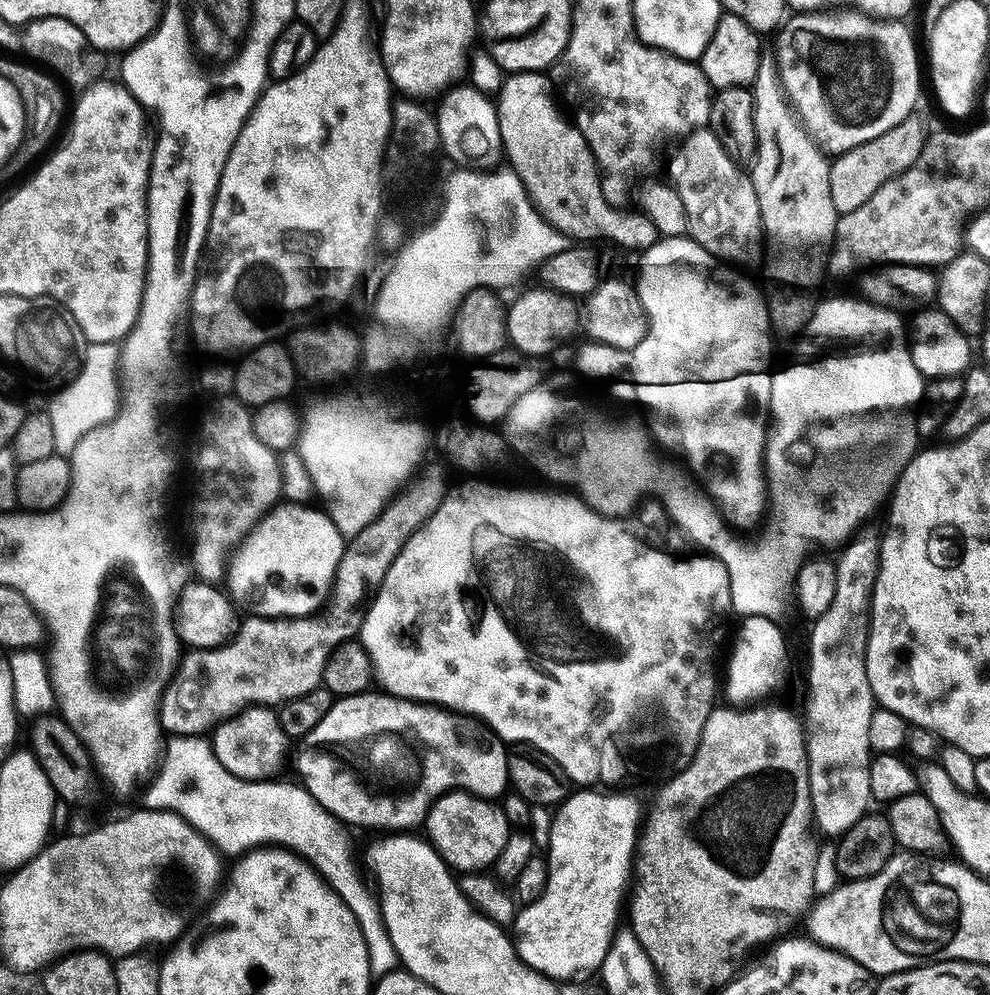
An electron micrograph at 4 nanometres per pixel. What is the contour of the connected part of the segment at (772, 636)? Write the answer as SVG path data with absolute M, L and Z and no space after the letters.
M745 616L739 622L736 645L728 656L728 681L725 684L723 681L722 692L728 695L729 705L748 706L771 697L768 695L783 682L788 672L788 644L776 620L765 616Z

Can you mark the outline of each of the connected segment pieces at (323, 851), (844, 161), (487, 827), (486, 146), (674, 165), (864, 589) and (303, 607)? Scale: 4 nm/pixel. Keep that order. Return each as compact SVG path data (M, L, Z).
M172 736L163 749L158 775L147 785L149 788L144 792L142 804L145 809L152 804L160 804L162 812L177 812L187 824L191 824L196 831L201 832L212 843L212 847L223 853L225 857L239 857L257 846L279 846L295 852L297 856L303 856L354 914L355 921L358 922L359 929L362 931L363 941L366 942L367 961L370 962L373 979L380 979L386 973L395 971L399 965L399 956L385 928L380 901L375 891L370 886L370 889L368 888L358 868L348 834L349 829L337 816L327 812L299 783L276 783L280 782L275 779L243 780L230 774L230 770L226 770L226 766L218 762L212 745L207 739L199 736Z
M919 115L908 116L898 126L890 126L886 134L878 134L878 138L870 138L870 142L862 142L862 146L854 146L850 150L839 153L830 164L830 198L834 198L837 213L858 210L878 186L890 182L898 174L902 174L922 154L926 131Z
M459 790L434 801L428 811L427 828L427 839L436 853L460 874L491 869L510 835L508 819L499 803Z
M460 87L449 88L439 97L440 105L434 108L440 148L453 160L453 165L462 168L475 166L480 170L495 169L504 152L502 134L499 133L497 105L476 88Z
M707 127L683 137L680 146L668 170L672 174L670 183L682 198L682 206L686 206L692 239L721 262L744 266L740 264L752 264L759 256L761 259L764 227L751 175L726 154L722 142Z
M865 527L863 530L857 531L852 539L843 545L842 551L839 553L839 555L841 554L840 560L837 559L835 561L838 590L834 590L834 598L830 602L830 607L826 609L826 614L819 616L811 625L812 633L808 636L808 700L806 702L806 714L804 713L804 718L809 728L806 743L808 746L808 777L810 778L811 786L813 821L819 828L819 831L821 828L824 833L834 834L834 836L843 835L854 822L860 820L861 817L867 813L872 802L872 796L870 794L872 749L869 744L869 728L873 712L876 709L876 703L873 698L873 691L870 690L869 675L866 674L866 650L868 649L868 625L870 623L870 613L872 610L872 591L874 590L874 582L878 578L878 570L880 569L881 533L879 531L875 532L872 528L867 528L868 527Z
M277 503L276 507L264 513L231 553L226 564L227 591L241 609L249 608L247 611L251 615L269 618L309 617L327 601L332 591L332 580L338 570L338 562L344 553L346 537L340 533L338 526L334 526L327 511L319 507L308 507L307 503Z

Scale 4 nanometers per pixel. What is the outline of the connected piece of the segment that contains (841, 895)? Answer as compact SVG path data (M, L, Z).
M910 851L893 854L878 870L878 874L867 876L865 880L849 880L837 886L833 892L821 895L807 913L807 935L818 944L825 944L835 952L844 952L854 962L858 962L873 977L883 978L891 972L905 972L920 965L916 954L914 958L904 956L904 950L896 950L880 930L880 898L886 896L886 884L892 874L900 874L910 864Z

